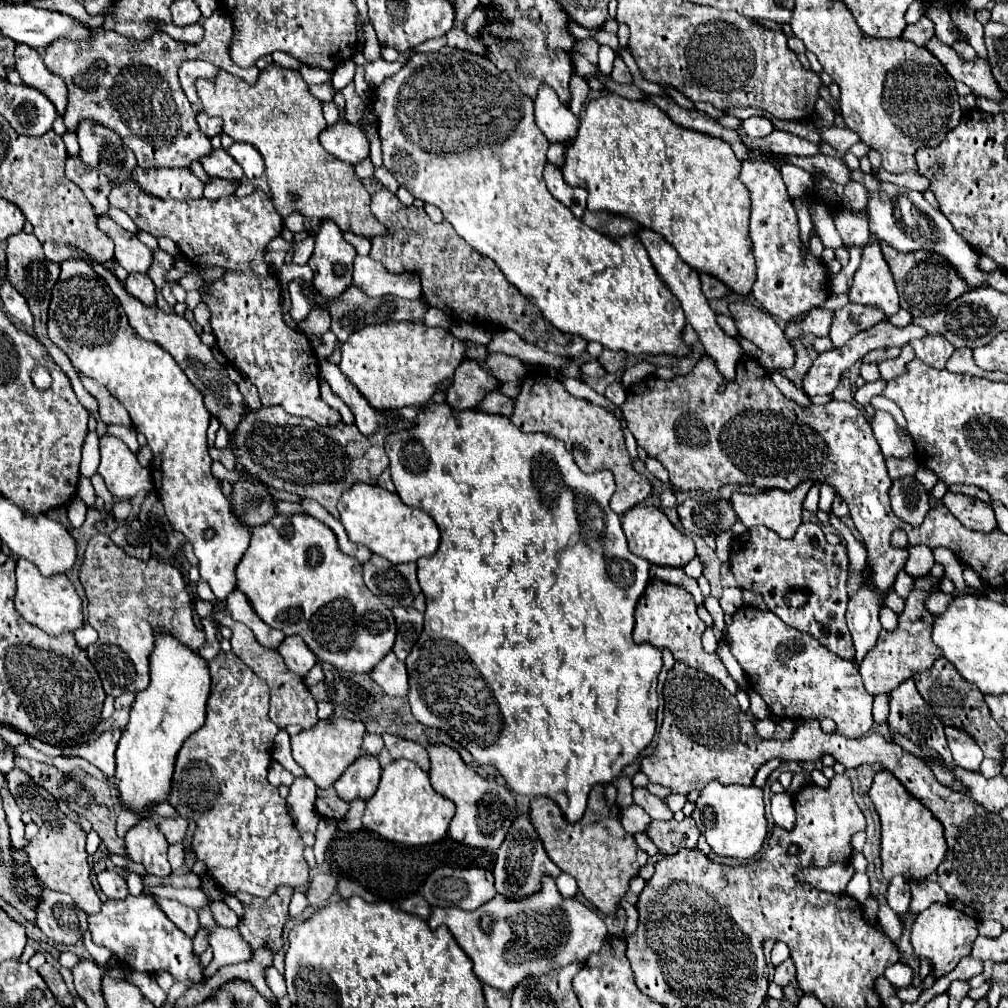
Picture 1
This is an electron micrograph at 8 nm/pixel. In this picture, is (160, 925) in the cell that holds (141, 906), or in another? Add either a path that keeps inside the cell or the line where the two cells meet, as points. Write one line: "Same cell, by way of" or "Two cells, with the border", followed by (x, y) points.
Same cell, by way of (151, 916)

